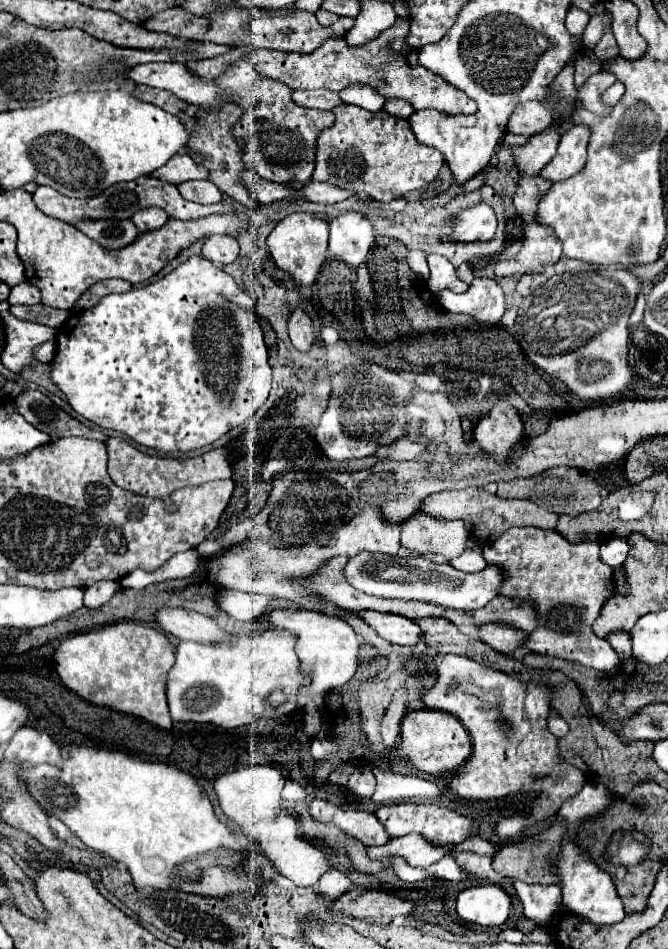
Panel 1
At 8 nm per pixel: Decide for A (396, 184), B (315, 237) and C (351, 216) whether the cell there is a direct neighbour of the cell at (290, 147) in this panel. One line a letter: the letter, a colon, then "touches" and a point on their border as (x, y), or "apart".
A: touches (318, 134)
B: apart
C: apart

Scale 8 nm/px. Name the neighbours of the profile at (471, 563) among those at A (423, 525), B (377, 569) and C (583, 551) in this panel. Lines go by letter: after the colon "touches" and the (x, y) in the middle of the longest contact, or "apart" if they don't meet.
A: touches (457, 555)
B: touches (465, 571)
C: touches (484, 556)

